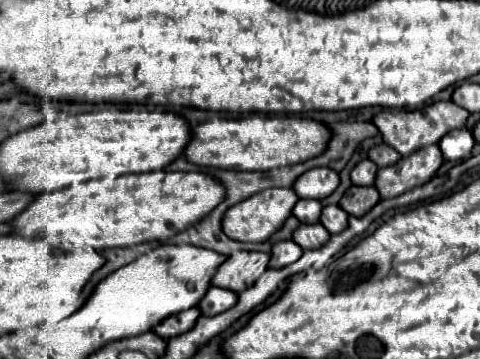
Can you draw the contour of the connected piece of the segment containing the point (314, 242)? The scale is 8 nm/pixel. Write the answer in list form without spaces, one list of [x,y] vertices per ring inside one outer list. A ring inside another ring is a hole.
[[[317,223],[317,225],[299,225],[293,231],[291,237],[297,245],[301,245],[301,249],[319,249],[321,245],[327,243],[329,233]]]

